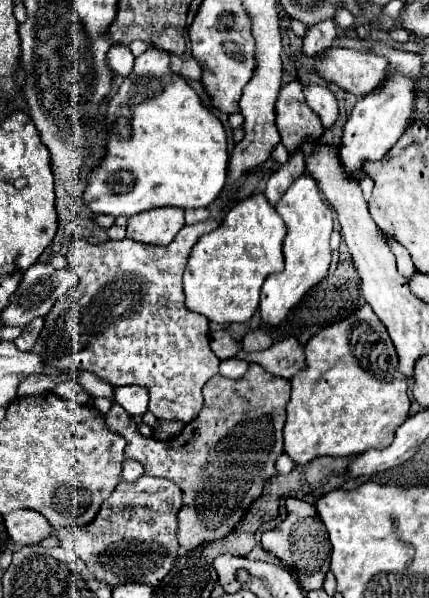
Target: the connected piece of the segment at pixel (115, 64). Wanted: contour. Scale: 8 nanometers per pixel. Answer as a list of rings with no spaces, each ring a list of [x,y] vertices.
[[[114,45],[108,51],[108,67],[112,73],[126,77],[132,71],[134,55],[128,51],[128,45]]]

